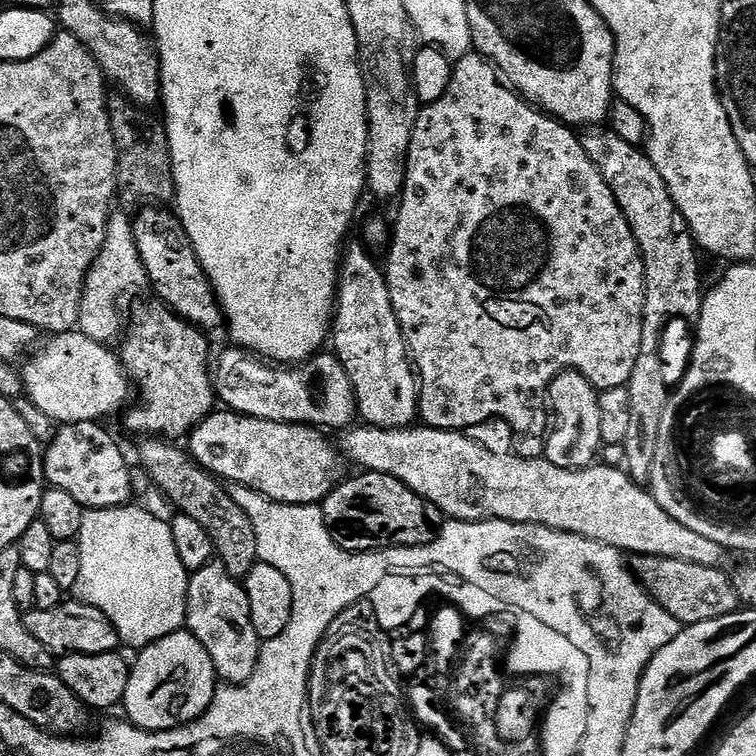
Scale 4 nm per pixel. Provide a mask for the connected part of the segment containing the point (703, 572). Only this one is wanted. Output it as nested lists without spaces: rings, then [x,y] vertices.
[[[638,555],[631,557],[630,567],[644,589],[682,626],[710,622],[741,607],[738,593],[731,584],[729,573],[723,567],[711,568],[678,558]]]

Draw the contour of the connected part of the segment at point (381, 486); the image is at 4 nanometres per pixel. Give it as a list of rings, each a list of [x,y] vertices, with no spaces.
[[[381,472],[359,473],[361,476],[349,475],[322,502],[324,509],[324,525],[334,538],[334,542],[347,552],[370,552],[382,548],[421,548],[433,544],[444,531],[446,517],[434,502],[422,498],[410,486],[406,486],[398,478]]]

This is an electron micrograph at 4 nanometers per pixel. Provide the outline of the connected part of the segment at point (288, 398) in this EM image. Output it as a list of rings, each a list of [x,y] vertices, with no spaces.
[[[228,346],[228,349],[221,354],[220,361],[217,364],[215,361],[214,364],[214,383],[219,403],[233,412],[241,412],[243,416],[253,416],[270,422],[311,424],[324,430],[347,429],[358,416],[354,386],[350,382],[350,374],[346,374],[339,358],[335,354],[324,355],[317,354],[302,364],[289,366],[266,360],[263,356],[249,352],[246,348]]]

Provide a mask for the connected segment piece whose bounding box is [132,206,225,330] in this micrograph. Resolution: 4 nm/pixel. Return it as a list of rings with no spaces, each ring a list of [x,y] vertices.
[[[144,206],[135,213],[132,225],[134,238],[138,242],[138,254],[142,254],[142,266],[146,266],[146,274],[151,291],[156,291],[159,303],[165,304],[183,320],[189,320],[198,328],[211,330],[225,323],[224,309],[198,258],[192,248],[190,238],[184,233],[179,215],[164,206]]]

